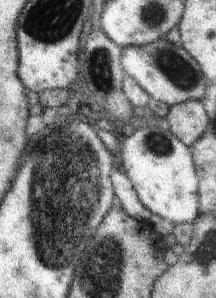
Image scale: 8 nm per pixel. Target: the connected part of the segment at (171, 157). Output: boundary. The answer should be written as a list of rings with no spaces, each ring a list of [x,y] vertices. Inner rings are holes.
[[[149,121],[126,137],[118,151],[121,170],[130,179],[140,202],[152,214],[173,222],[192,222],[199,212],[199,177],[191,149],[171,131],[168,124]]]

